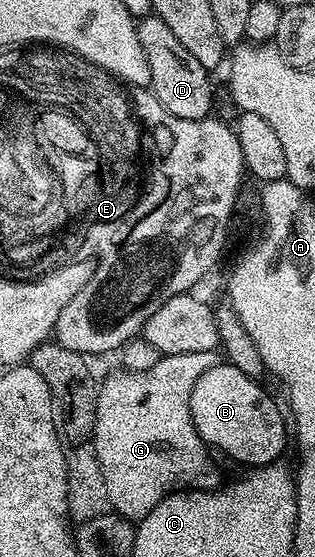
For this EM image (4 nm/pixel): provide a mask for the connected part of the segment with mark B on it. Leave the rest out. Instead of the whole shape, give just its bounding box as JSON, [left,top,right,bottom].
[189,365,287,468]

